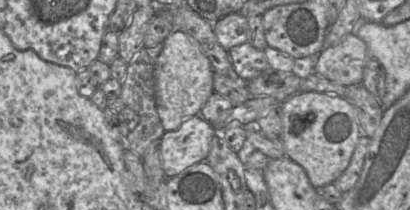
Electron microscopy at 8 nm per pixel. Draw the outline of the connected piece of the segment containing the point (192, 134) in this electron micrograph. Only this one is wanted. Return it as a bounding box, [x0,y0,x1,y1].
[159,115,216,179]

